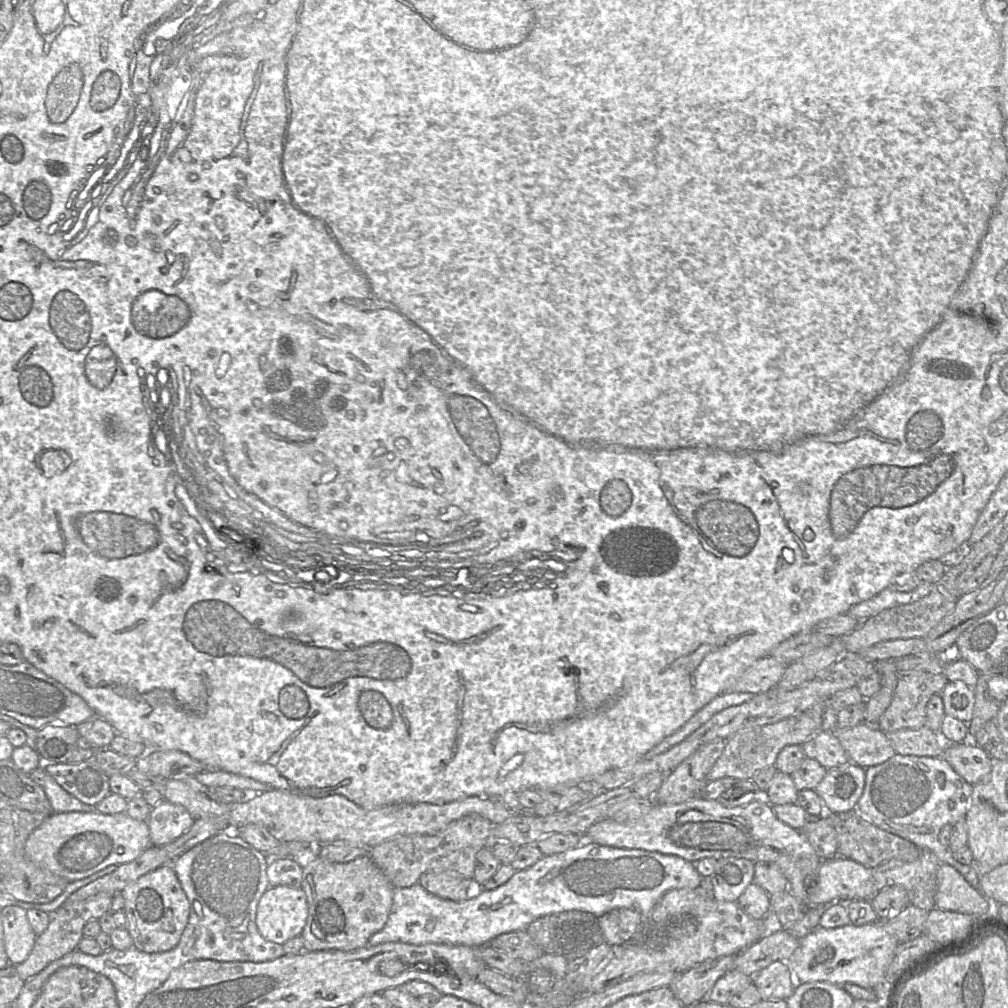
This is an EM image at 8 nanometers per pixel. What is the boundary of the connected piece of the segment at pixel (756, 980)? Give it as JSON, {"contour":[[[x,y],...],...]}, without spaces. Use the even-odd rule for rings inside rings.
{"contour":[[[774,961],[753,976],[753,984],[757,987],[762,1000],[786,1000],[794,992],[793,977],[797,981],[786,961]]]}

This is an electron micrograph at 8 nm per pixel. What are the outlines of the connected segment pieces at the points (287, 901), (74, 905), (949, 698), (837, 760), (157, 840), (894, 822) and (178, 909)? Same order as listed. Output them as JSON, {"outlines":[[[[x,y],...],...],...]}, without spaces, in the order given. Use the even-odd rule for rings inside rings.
{"outlines":[[[[269,886],[256,910],[256,926],[264,939],[277,944],[299,936],[308,917],[304,891],[289,886]]],[[[104,892],[91,896],[83,901],[64,903],[51,914],[47,928],[36,937],[34,947],[28,957],[15,968],[19,977],[25,981],[43,970],[51,962],[75,950],[84,937],[83,927],[91,919],[98,920],[103,914],[111,911],[112,894]]],[[[962,681],[947,682],[939,695],[945,715],[970,723],[975,705],[975,694],[970,687]]],[[[819,731],[802,744],[802,749],[807,758],[818,761],[827,770],[850,762],[833,732]]],[[[163,799],[151,808],[147,823],[151,845],[161,847],[187,832],[193,825],[194,818],[182,805]]],[[[895,754],[883,764],[865,769],[864,791],[856,811],[878,828],[897,835],[920,850],[933,852],[940,864],[955,868],[975,889],[980,890],[981,871],[974,865],[959,863],[939,842],[939,832],[946,824],[954,826],[966,816],[969,804],[962,789],[963,780],[942,757],[922,757]]],[[[171,864],[139,877],[127,885],[121,894],[124,897],[124,913],[133,946],[146,953],[165,952],[173,949],[188,923],[190,903]]]]}

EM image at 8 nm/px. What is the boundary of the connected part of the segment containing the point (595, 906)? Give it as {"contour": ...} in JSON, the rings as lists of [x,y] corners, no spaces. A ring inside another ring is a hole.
{"contour":[[[583,841],[573,849],[543,856],[529,868],[516,871],[503,885],[493,890],[481,889],[472,897],[460,902],[437,897],[424,889],[420,883],[410,887],[394,888],[388,920],[382,930],[370,937],[368,944],[376,946],[386,942],[403,942],[414,945],[435,943],[479,947],[488,945],[501,934],[525,931],[530,923],[540,917],[571,910],[589,912],[599,918],[613,909],[632,908],[637,910],[644,920],[668,891],[694,889],[700,886],[702,880],[694,863],[675,855],[641,849],[614,848]]]}

